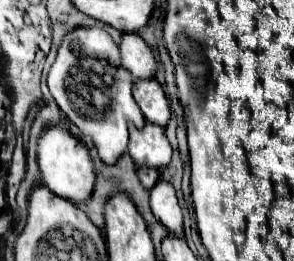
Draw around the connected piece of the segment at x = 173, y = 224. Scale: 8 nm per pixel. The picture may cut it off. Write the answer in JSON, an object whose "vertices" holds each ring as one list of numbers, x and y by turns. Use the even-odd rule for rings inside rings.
{"vertices":[[157,181,151,193,151,211,169,229,171,237,183,237,183,211,179,207,175,189,167,181]]}

